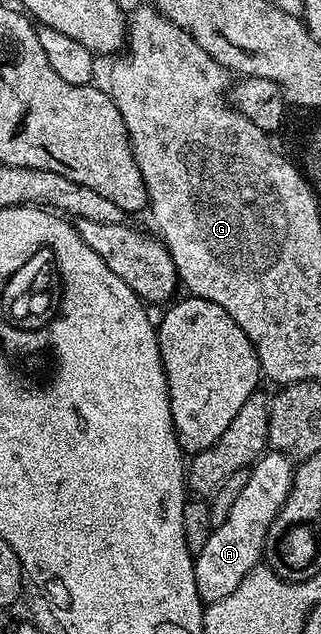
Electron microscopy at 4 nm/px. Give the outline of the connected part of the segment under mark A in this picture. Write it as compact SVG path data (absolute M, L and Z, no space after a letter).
M269 451L253 462L247 487L243 487L239 499L231 503L227 519L223 519L220 527L213 527L212 535L203 543L203 551L195 554L195 587L202 602L227 599L247 574L257 568L265 552L267 531L293 486L294 472L294 462L283 453Z

